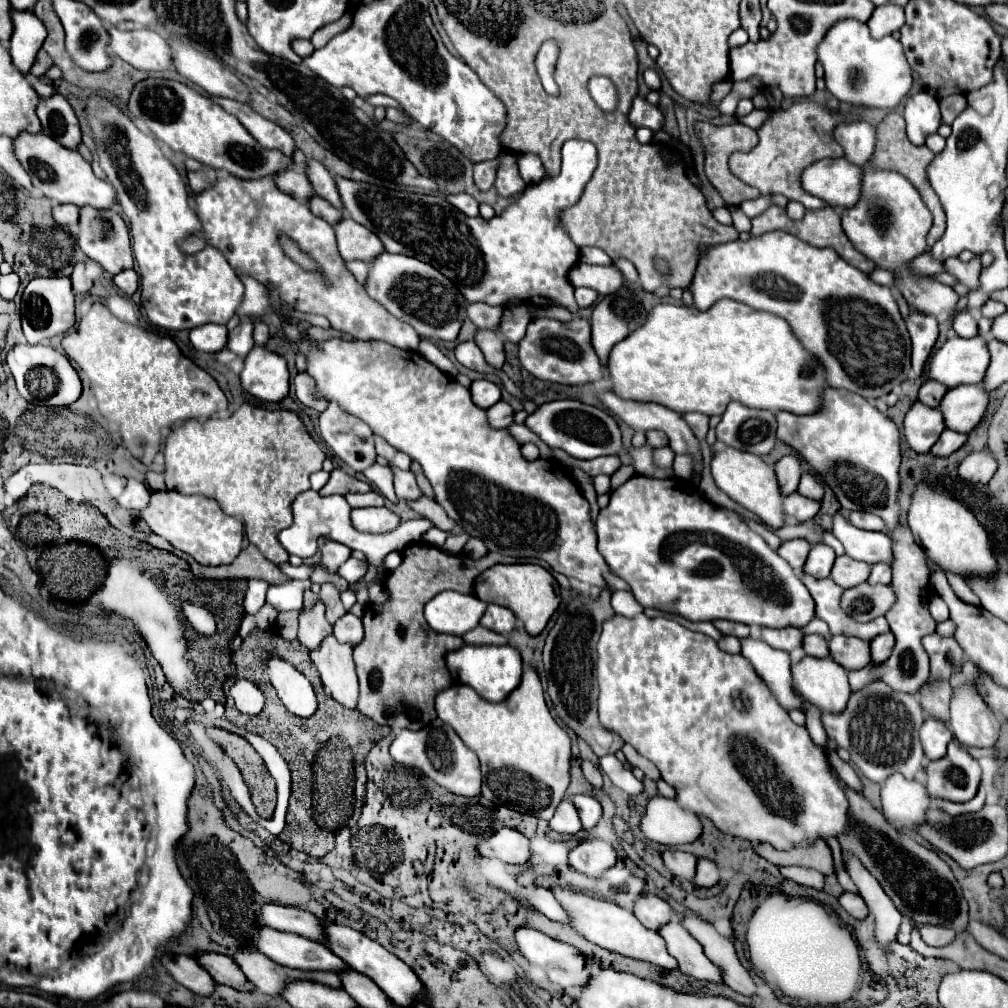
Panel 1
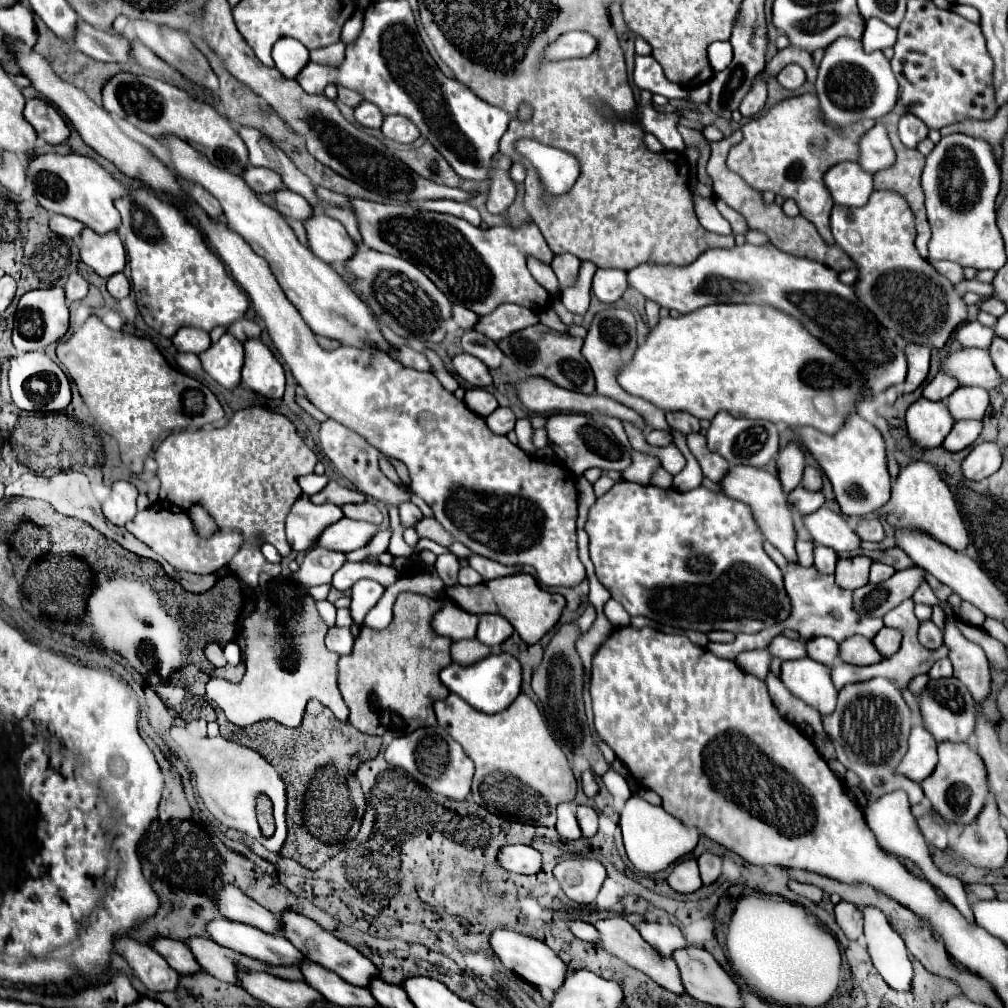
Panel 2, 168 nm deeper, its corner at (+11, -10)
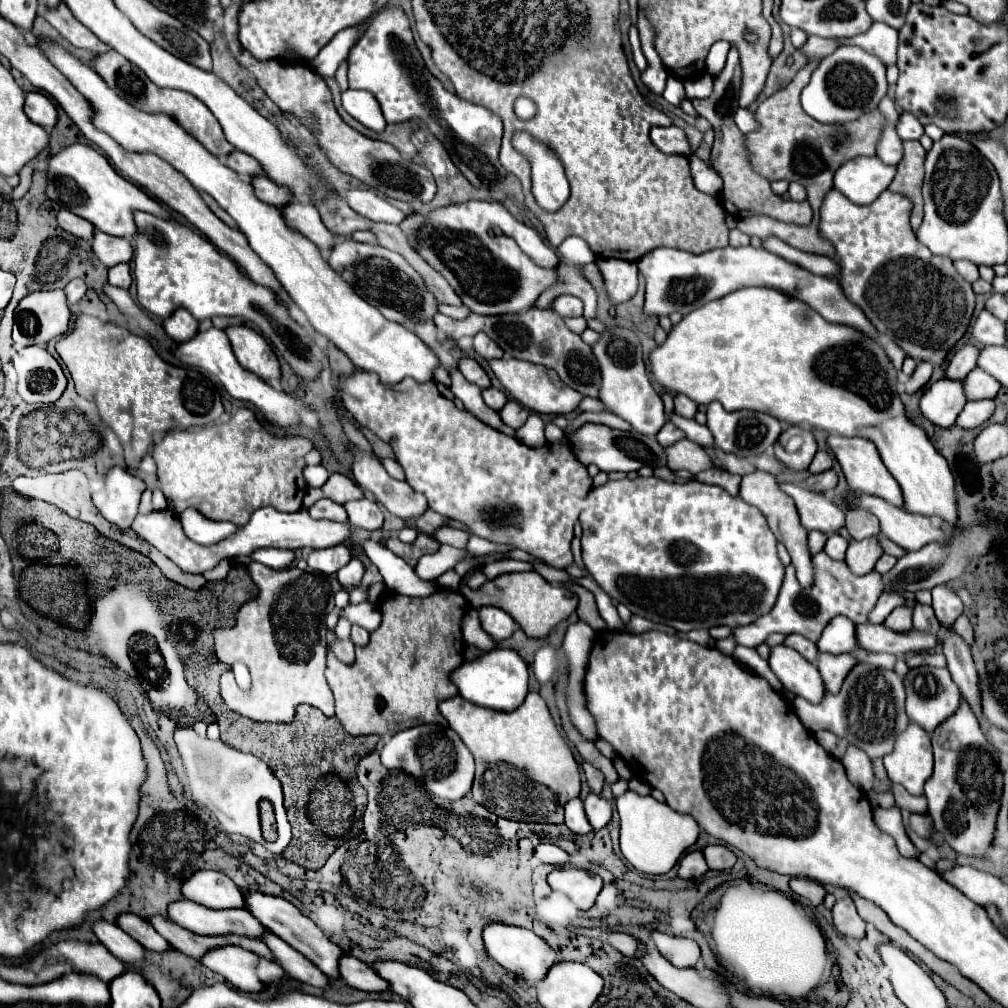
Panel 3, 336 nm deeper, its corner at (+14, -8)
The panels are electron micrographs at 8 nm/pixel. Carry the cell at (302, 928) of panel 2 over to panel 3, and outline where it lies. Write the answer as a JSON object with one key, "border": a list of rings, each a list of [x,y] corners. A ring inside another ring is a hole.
{"border":[[[244,892],[244,902],[248,912],[270,932],[280,936],[284,942],[288,942],[292,948],[296,948],[300,954],[304,954],[308,960],[312,960],[328,978],[338,978],[338,956],[342,950],[330,942],[324,932],[308,918],[304,916],[292,902],[278,898],[278,896],[268,896],[262,892]]]}

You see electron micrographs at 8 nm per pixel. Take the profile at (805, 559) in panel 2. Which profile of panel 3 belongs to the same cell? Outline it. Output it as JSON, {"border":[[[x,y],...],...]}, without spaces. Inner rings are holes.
{"border":[[[812,530],[812,532],[808,534],[808,546],[810,546],[810,552],[812,552],[812,554],[818,554],[818,552],[824,548],[826,540],[828,540],[828,536],[826,536],[824,532]]]}

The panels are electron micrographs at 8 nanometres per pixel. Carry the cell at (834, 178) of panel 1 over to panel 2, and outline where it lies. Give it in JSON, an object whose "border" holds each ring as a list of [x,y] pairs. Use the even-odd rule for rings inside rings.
{"border":[[[841,162],[837,166],[831,166],[823,182],[839,206],[859,208],[869,200],[869,194],[873,192],[873,178],[869,172],[857,168],[855,162]]]}

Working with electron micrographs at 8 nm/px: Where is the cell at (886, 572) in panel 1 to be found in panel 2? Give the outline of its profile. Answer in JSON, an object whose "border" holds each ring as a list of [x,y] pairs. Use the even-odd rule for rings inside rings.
{"border":[[[873,562],[871,572],[869,572],[869,582],[871,582],[871,584],[885,582],[893,572],[895,572],[893,566],[887,566],[887,564],[881,564],[881,562]]]}

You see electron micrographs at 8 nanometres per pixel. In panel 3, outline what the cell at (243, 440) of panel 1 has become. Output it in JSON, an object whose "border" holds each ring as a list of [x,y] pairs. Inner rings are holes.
{"border":[[[240,408],[230,422],[188,432],[188,430],[172,430],[162,442],[158,442],[152,450],[152,456],[158,464],[158,488],[164,492],[170,508],[178,514],[186,508],[196,508],[208,520],[228,520],[236,526],[248,524],[254,510],[262,506],[272,506],[280,512],[298,512],[302,508],[302,498],[306,496],[308,484],[302,478],[302,470],[306,466],[304,456],[312,450],[312,442],[300,436],[278,438],[270,434],[250,412],[248,408]]]}

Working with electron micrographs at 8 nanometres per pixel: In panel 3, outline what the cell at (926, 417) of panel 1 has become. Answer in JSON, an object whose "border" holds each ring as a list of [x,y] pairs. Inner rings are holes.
{"border":[[[938,380],[934,382],[920,400],[920,410],[924,418],[940,428],[954,426],[958,414],[966,406],[968,398],[964,394],[964,380]]]}

